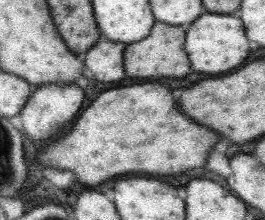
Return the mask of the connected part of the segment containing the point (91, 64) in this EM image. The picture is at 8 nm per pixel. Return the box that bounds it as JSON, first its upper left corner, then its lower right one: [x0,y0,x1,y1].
[84,35,124,82]

